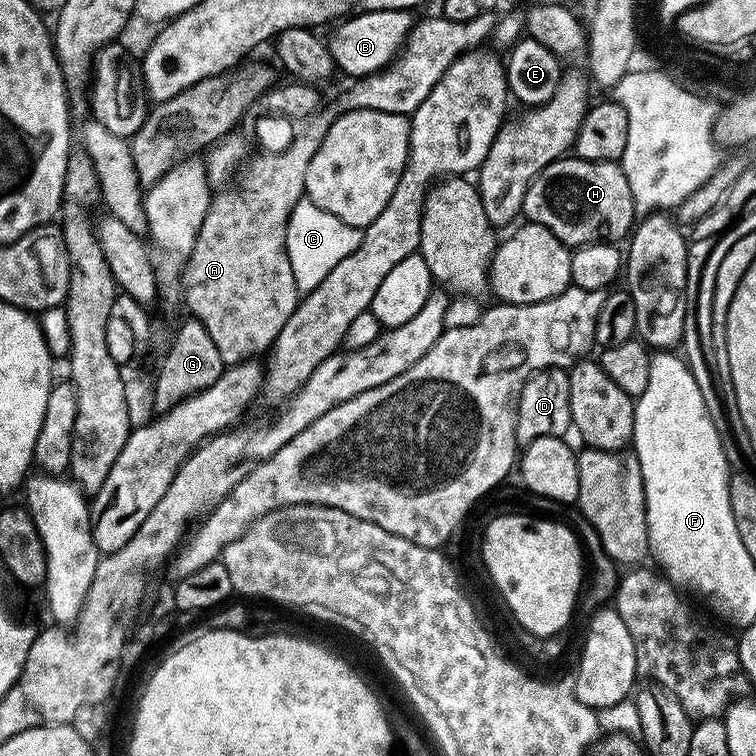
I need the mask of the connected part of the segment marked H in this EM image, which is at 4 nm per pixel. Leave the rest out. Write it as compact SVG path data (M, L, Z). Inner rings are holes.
M568 159L555 160L530 181L524 195L523 215L533 224L546 226L546 230L553 232L572 250L579 248L582 244L599 240L620 242L622 239L623 241L633 231L638 213L634 206L634 198L630 194L630 182L626 182L626 174L620 169L619 163L610 160Z

